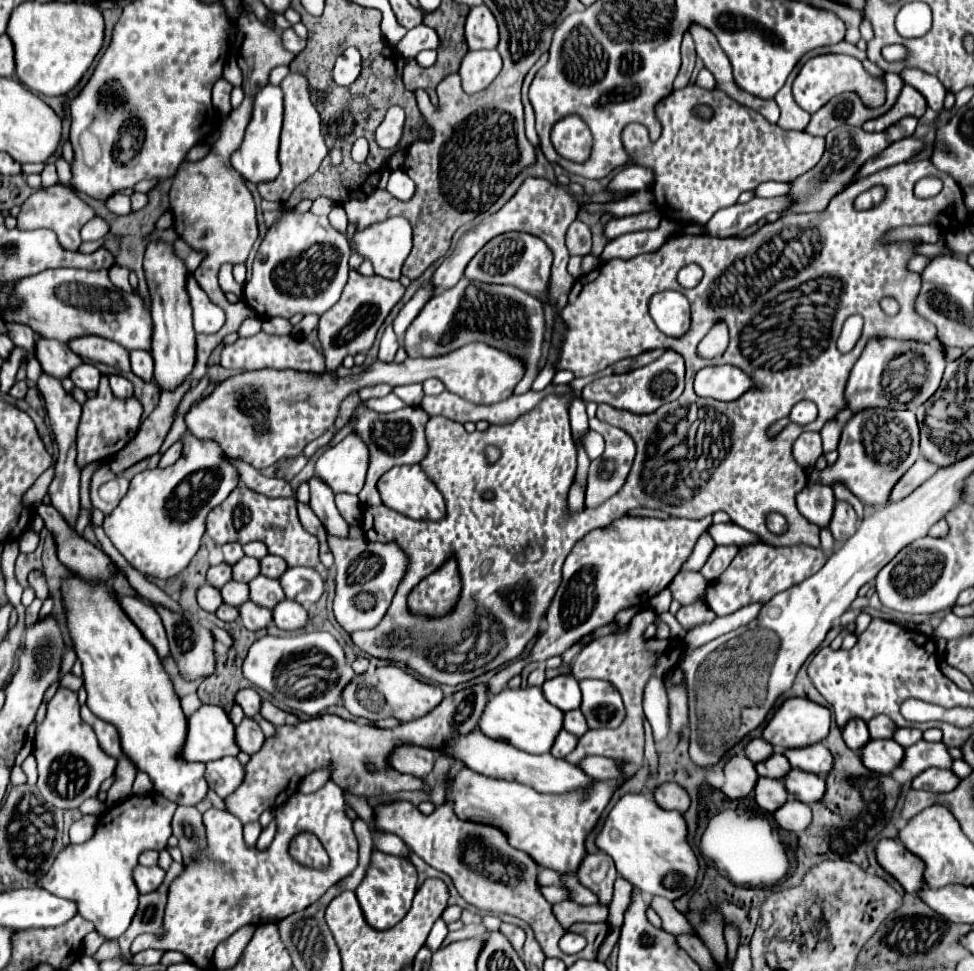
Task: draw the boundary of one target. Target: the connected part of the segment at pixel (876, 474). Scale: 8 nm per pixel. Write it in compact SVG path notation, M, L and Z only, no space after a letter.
M863 409L851 415L845 423L839 439L839 459L825 471L813 469L809 475L811 483L845 483L865 505L885 505L887 497L899 481L899 477L917 461L919 453L919 425L913 411L893 411L893 409Z

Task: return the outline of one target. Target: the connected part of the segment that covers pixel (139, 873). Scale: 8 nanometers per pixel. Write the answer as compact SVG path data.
M137 865L133 871L133 881L139 889L139 893L151 893L163 883L165 871L159 867L141 867Z

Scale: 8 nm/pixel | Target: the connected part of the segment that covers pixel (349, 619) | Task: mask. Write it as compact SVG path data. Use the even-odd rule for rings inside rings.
M329 537L329 549L335 557L335 599L333 613L345 631L361 631L375 627L387 613L391 599L407 573L409 559L397 543L369 541L365 537L335 539Z

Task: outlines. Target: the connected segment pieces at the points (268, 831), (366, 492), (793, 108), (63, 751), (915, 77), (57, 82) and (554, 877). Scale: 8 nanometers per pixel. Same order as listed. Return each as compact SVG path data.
M275 819L261 831L261 835L259 835L259 841L257 841L257 849L267 849L267 845L273 841L273 835L275 835L275 829L277 829L277 825L275 825Z
M359 403L353 411L353 431L365 441L369 447L369 469L367 469L367 481L365 487L359 493L359 499L363 505L381 505L381 497L377 493L375 483L379 477L389 471L395 465L405 463L419 463L427 455L427 443L425 443L425 425L429 421L429 415L423 413L419 407L405 407L393 413L375 413L365 403Z
M804 55L801 60L794 67L793 71L787 78L785 85L779 90L775 96L775 101L780 107L780 118L777 122L779 127L785 130L793 129L805 129L809 123L811 115L801 109L793 99L792 84L795 77L799 74L799 71L803 65L811 58L817 55Z
M57 689L55 697L47 703L47 713L37 727L31 753L37 759L39 769L37 789L45 801L59 809L73 809L85 799L95 797L101 783L113 775L117 765L117 759L99 747L93 729L79 717L77 693L71 689Z
M905 67L899 77L903 81L907 81L907 85L915 87L927 101L927 105L935 111L941 111L943 109L943 99L947 95L947 89L943 87L943 83L933 77L933 75L927 75L923 73L921 69L913 69L913 67Z
M25 1L9 17L7 35L15 49L15 71L23 85L41 95L67 95L91 67L103 45L103 15L91 3Z
M539 869L537 871L537 883L539 885L555 885L559 881L559 873L551 873L551 869Z

